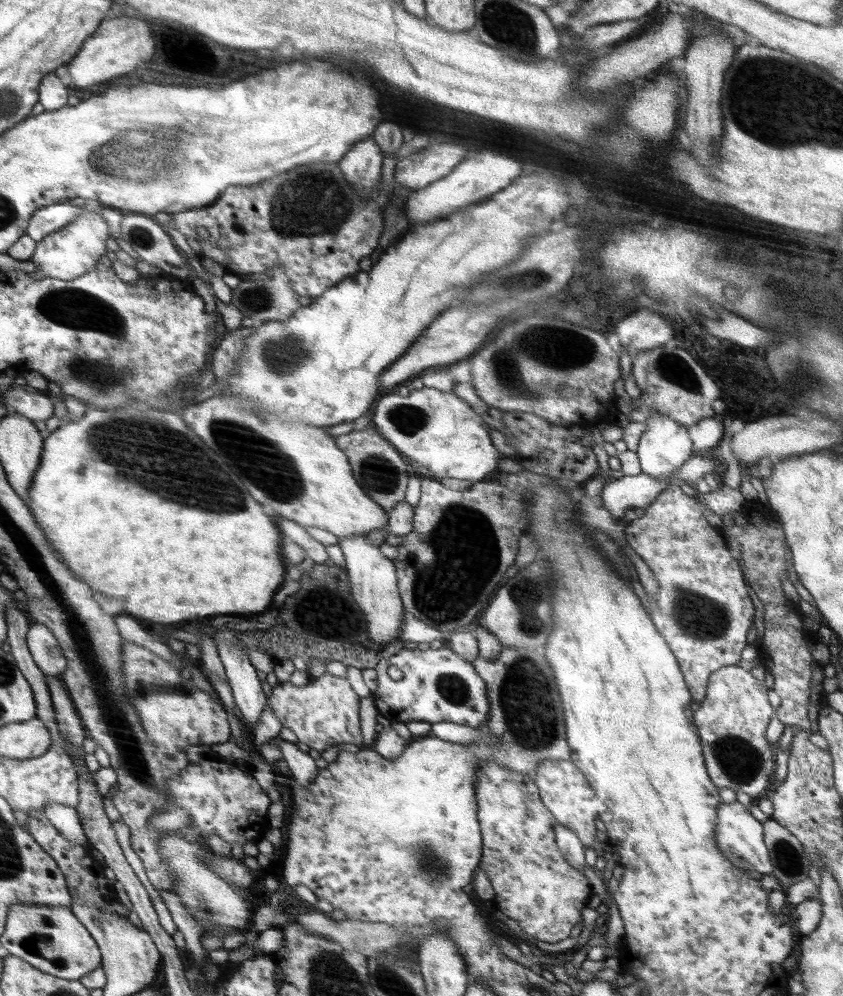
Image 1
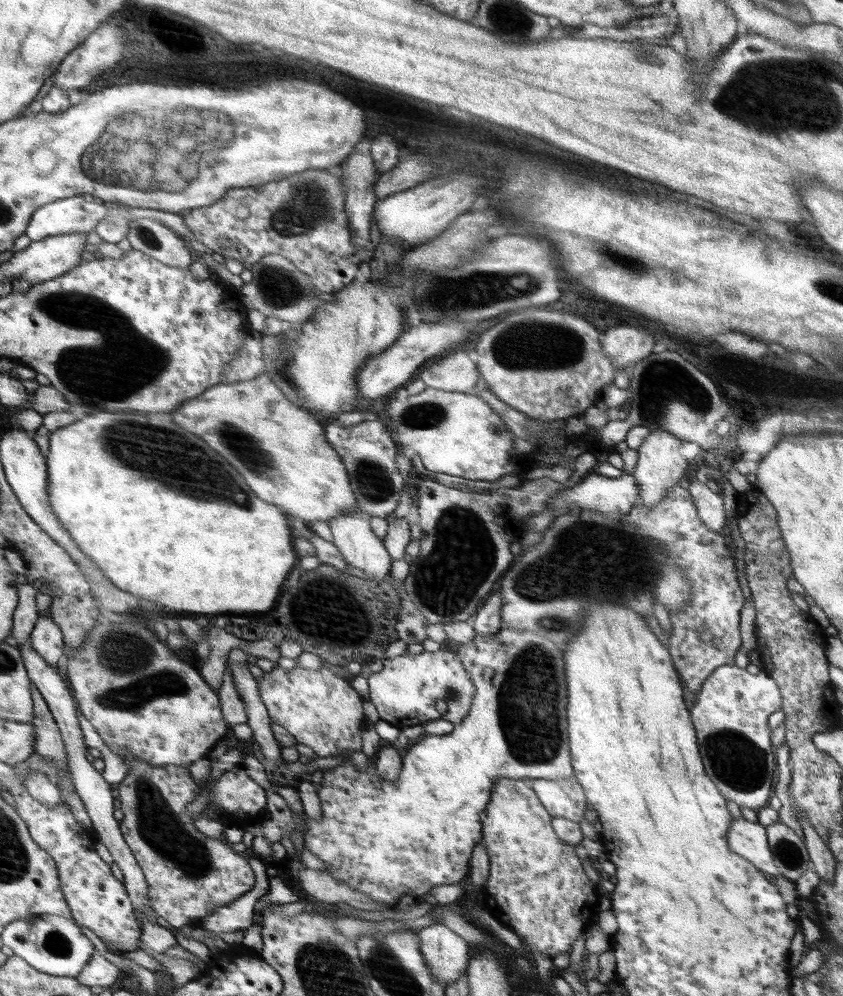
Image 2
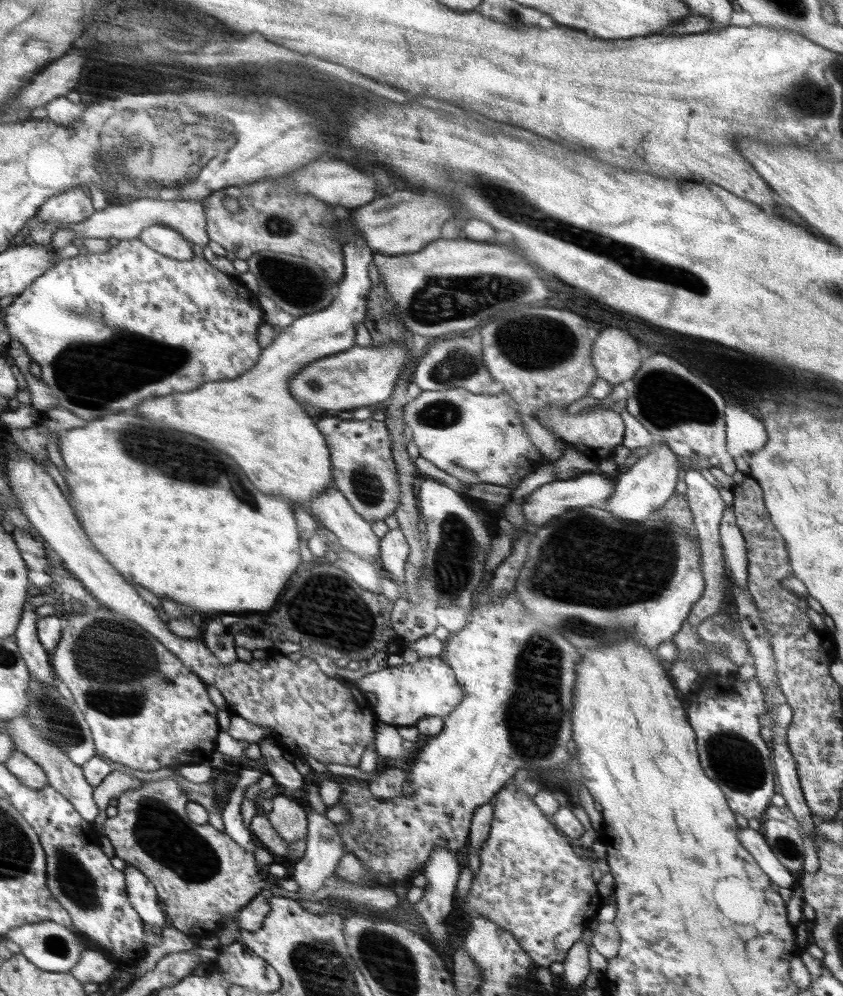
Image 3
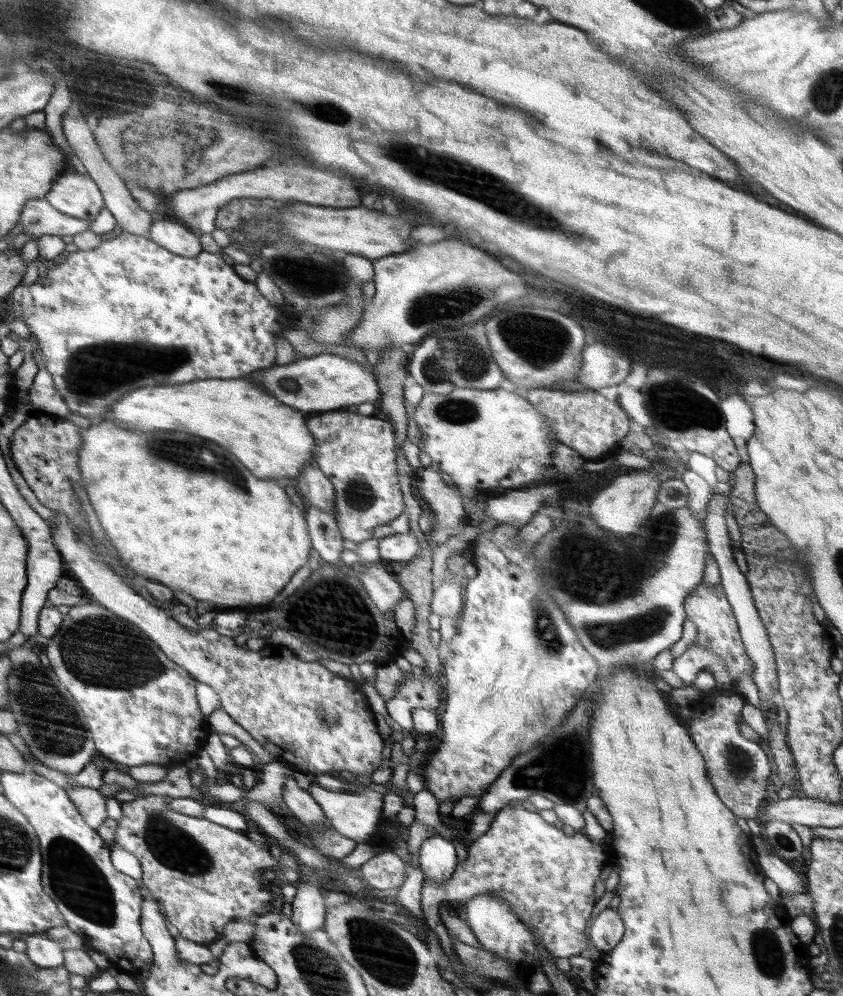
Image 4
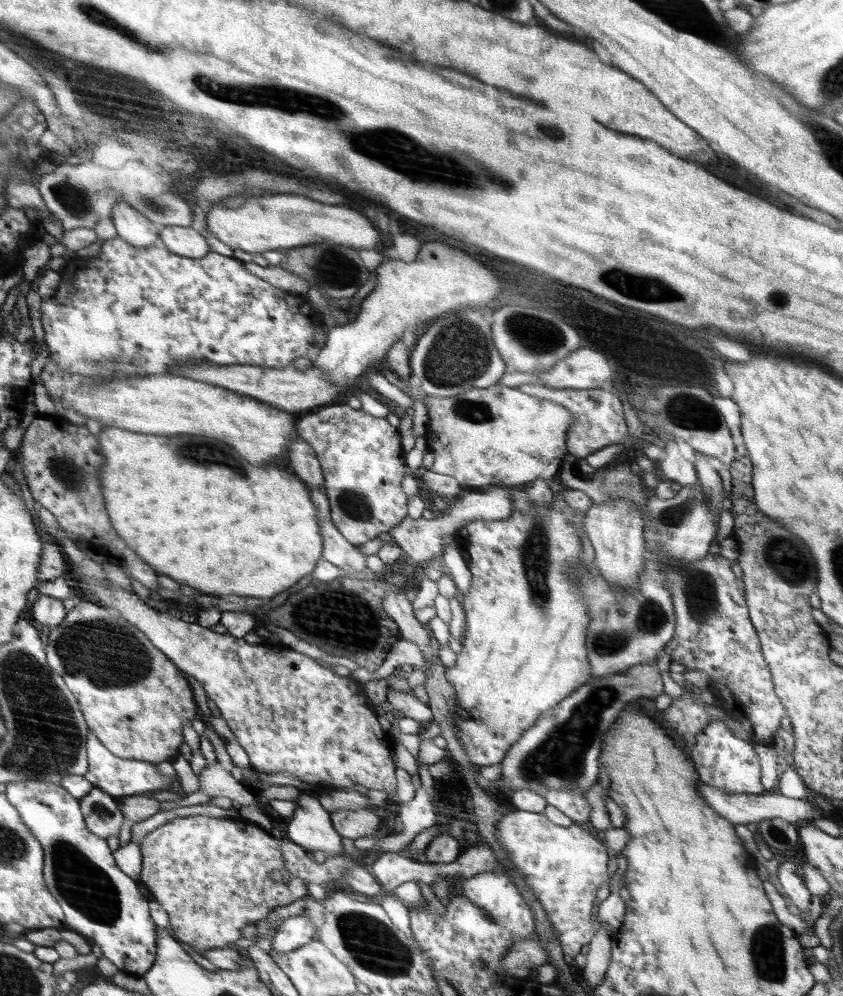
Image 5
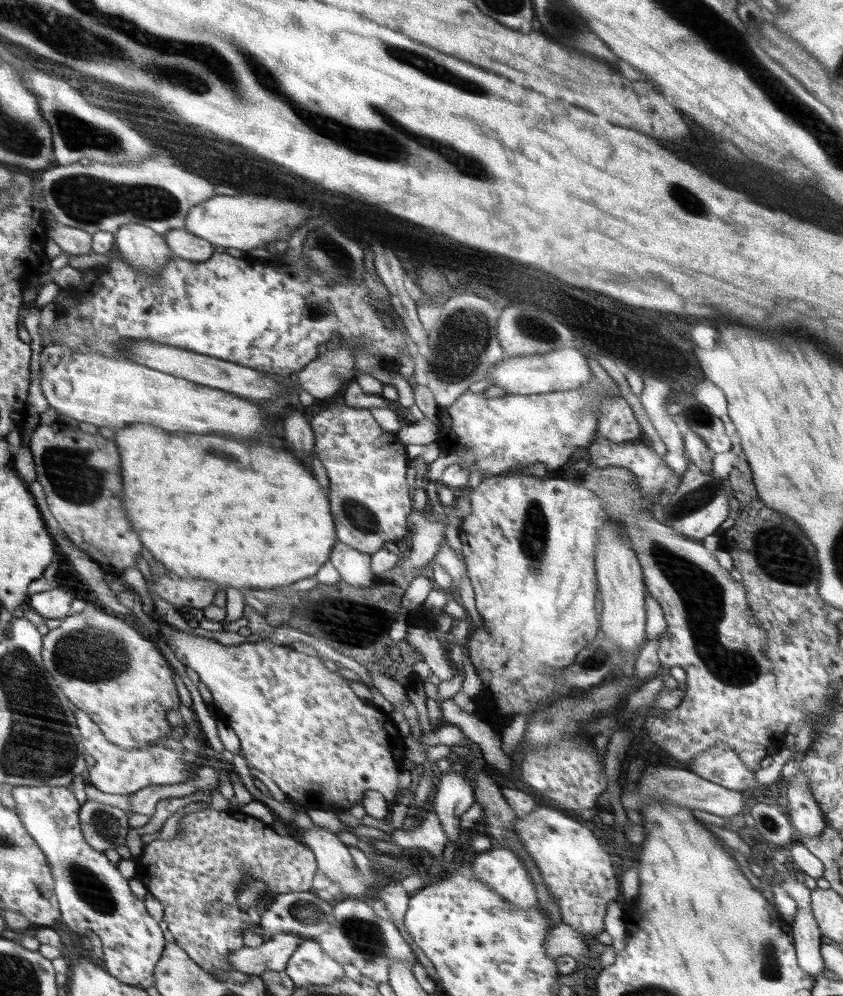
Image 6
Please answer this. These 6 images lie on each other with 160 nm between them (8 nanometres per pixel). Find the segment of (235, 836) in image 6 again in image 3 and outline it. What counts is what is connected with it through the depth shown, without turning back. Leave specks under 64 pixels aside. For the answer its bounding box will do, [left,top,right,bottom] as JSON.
[102,775,262,937]

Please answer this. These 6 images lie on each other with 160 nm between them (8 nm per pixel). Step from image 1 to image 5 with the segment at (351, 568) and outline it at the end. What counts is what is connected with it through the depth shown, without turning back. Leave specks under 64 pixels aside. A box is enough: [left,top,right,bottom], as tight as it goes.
[288,438,325,491]

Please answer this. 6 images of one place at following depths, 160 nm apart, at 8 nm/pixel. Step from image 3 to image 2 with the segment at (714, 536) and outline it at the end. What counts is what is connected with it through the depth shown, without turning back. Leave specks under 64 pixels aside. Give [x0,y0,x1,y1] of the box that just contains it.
[686,478,728,532]

